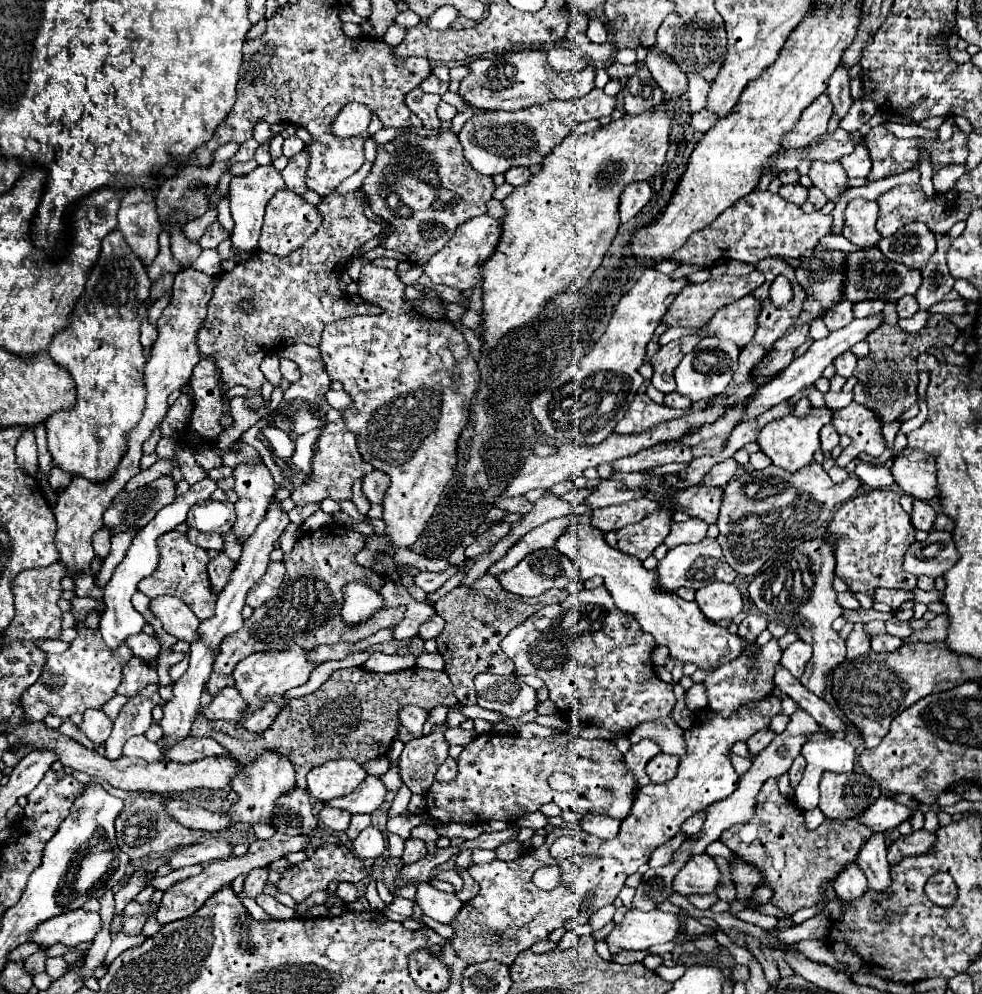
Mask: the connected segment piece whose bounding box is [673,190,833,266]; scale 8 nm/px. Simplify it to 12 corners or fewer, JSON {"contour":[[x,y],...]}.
{"contour":[[753,190],[689,236],[683,264],[801,258],[831,230],[779,194]]}

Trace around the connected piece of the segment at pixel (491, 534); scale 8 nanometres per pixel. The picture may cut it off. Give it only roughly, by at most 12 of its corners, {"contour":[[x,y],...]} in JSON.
{"contour":[[507,522],[491,526],[465,550],[467,558],[489,552],[511,532]]}

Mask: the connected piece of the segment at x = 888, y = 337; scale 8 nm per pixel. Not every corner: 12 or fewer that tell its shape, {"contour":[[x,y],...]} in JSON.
{"contour":[[949,320],[905,332],[881,326],[857,360],[853,400],[885,424],[917,402],[915,358]]}

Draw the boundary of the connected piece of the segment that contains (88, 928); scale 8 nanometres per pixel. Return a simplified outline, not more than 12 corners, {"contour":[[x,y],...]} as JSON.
{"contour":[[71,910],[35,926],[29,942],[75,948],[99,930],[97,912]]}

